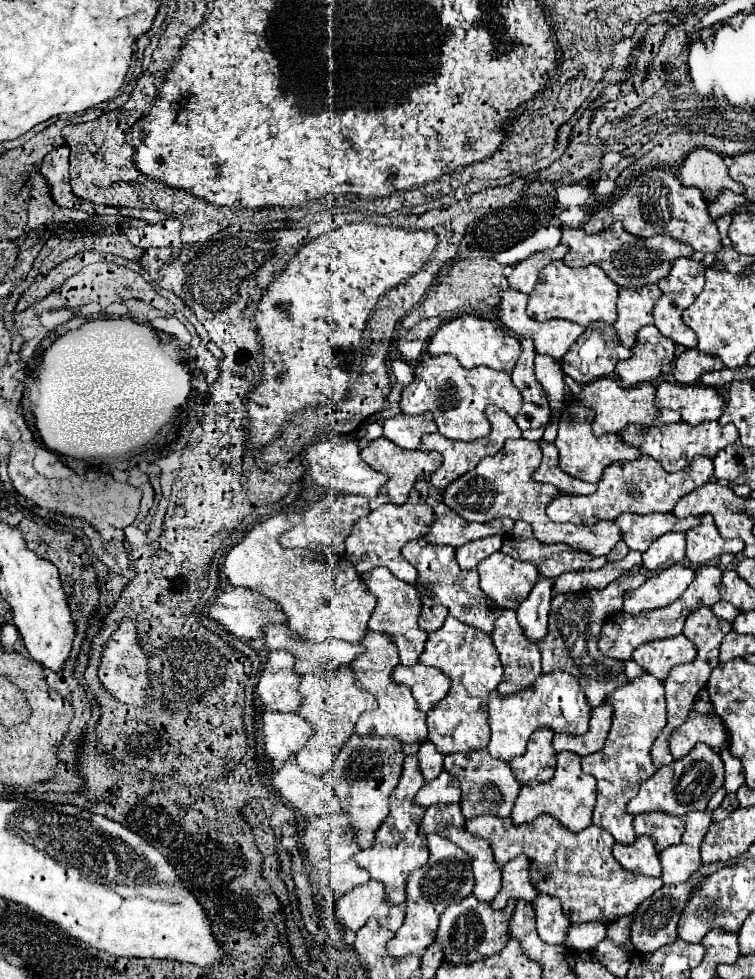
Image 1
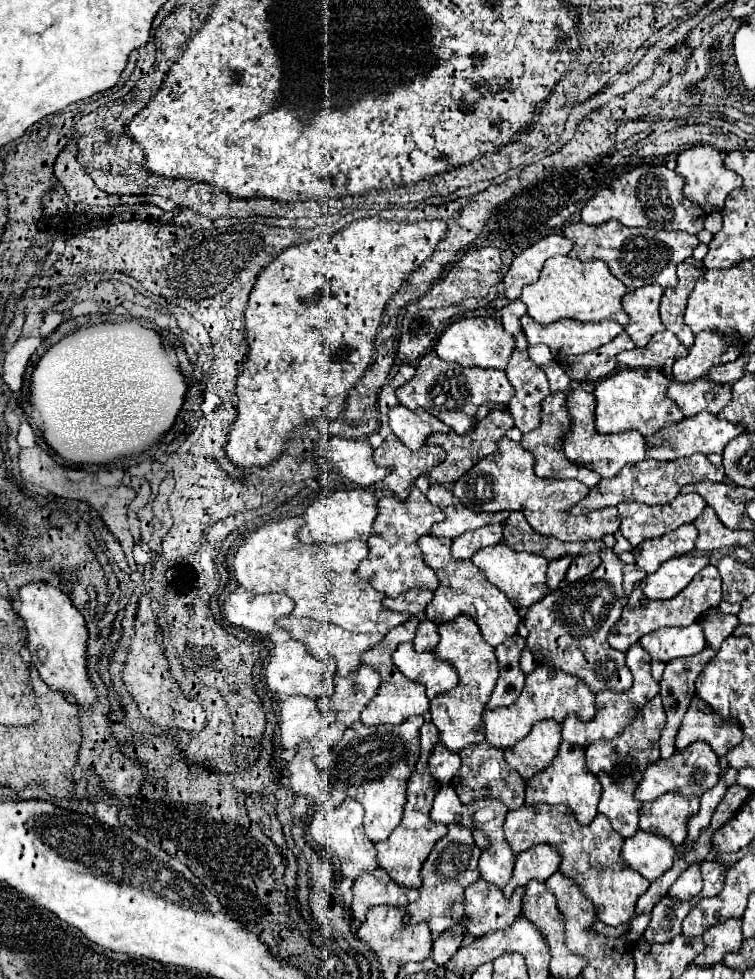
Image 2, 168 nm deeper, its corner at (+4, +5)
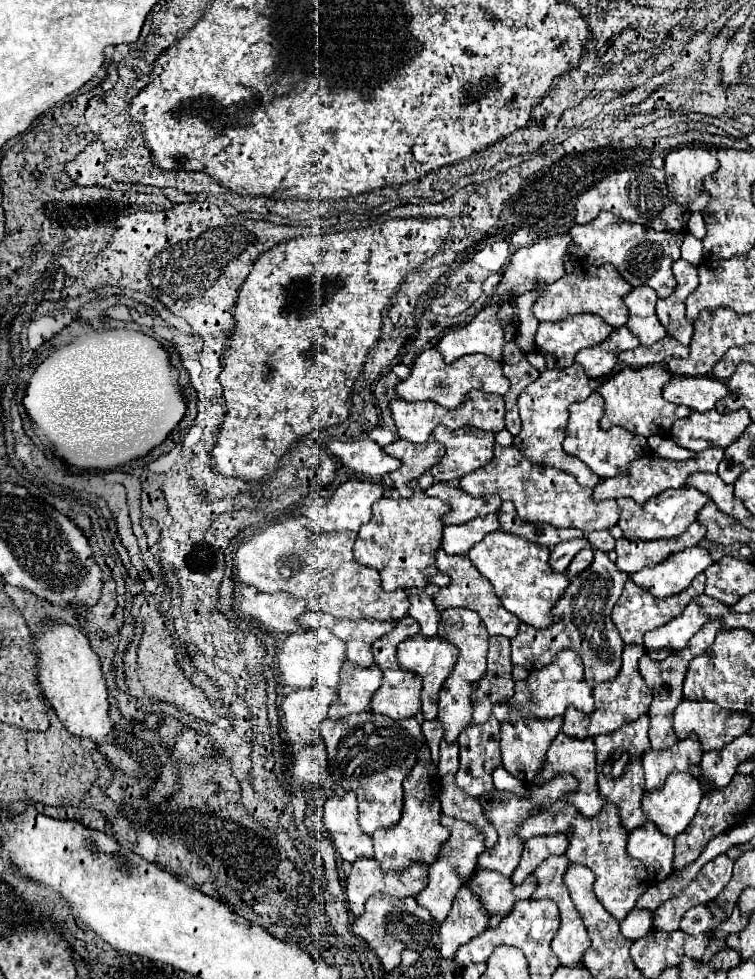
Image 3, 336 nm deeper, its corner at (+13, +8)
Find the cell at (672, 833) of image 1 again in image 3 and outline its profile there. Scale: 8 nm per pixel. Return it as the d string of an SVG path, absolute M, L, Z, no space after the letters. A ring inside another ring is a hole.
M671 773L659 789L645 795L643 811L663 835L677 837L695 817L701 797L703 789L691 773Z

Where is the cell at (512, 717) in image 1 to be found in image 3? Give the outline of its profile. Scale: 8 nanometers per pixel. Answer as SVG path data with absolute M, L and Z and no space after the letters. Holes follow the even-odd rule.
M563 651L555 657L555 661L543 669L531 671L525 681L515 683L515 695L509 705L497 705L495 713L499 721L507 719L511 709L519 709L521 713L533 713L537 717L557 717L563 715L567 707L575 707L581 713L593 713L593 693L587 681L583 679L583 663L579 661L579 653Z

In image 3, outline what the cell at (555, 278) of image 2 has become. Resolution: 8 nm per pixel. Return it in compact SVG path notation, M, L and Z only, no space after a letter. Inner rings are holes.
M585 265L583 267L583 275L577 277L579 271L561 277L559 281L551 283L551 285L539 285L537 291L541 289L543 295L541 299L535 303L533 307L533 315L539 321L559 321L565 319L569 315L577 315L577 313L595 313L601 315L605 323L613 325L613 327L621 327L627 323L629 317L629 309L623 303L623 297L633 289L613 265L603 265L603 267L593 267L593 265Z

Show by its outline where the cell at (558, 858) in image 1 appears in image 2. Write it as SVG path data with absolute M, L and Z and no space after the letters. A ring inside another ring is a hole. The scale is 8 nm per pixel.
M562 804L522 806L506 814L504 834L514 854L520 854L536 844L552 846L562 858L558 872L564 874L574 884L578 884L584 896L592 900L596 918L602 920L604 924L620 926L628 922L634 916L634 904L638 896L644 894L646 888L650 886L650 882L644 876L640 876L620 858L620 846L624 838L616 830L612 830L608 818L602 814L596 814L596 818L588 826L582 826L576 822L572 810L568 810Z

